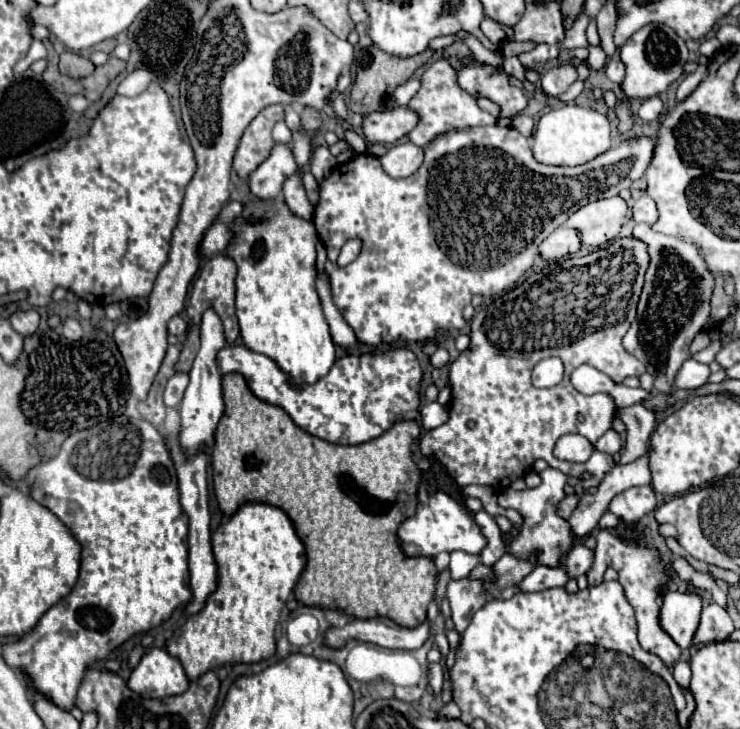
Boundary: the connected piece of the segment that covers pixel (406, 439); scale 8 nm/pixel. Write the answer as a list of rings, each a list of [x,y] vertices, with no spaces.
[[[225,374],[221,388],[225,414],[217,424],[211,452],[213,486],[219,508],[225,516],[231,516],[241,504],[263,502],[281,508],[291,518],[307,554],[307,566],[293,590],[297,602],[303,606],[341,610],[353,618],[383,616],[405,628],[415,628],[425,622],[427,606],[435,594],[437,570],[431,558],[409,558],[401,552],[395,532],[405,520],[405,514],[393,504],[397,494],[417,492],[419,468],[411,460],[411,442],[419,436],[417,422],[399,420],[379,438],[357,446],[339,446],[311,436],[301,430],[283,408],[255,398],[241,374]]]

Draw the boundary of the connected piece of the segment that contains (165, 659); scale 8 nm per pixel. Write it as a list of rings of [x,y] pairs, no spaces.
[[[151,648],[139,660],[127,680],[127,688],[145,698],[167,698],[183,694],[189,686],[181,662],[163,648]]]

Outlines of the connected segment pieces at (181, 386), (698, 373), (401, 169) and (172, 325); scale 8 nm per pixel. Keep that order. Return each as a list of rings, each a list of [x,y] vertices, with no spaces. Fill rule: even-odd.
[[[175,372],[175,374],[169,378],[167,386],[165,386],[165,396],[163,396],[163,398],[165,398],[165,406],[169,406],[169,408],[179,406],[187,384],[189,384],[189,374],[185,374],[185,372]]]
[[[685,360],[685,364],[679,368],[673,388],[677,390],[695,390],[701,388],[703,384],[707,384],[709,378],[709,366],[695,362],[695,360]]]
[[[403,142],[403,144],[389,148],[389,152],[385,156],[381,156],[379,160],[381,160],[383,170],[391,178],[407,178],[413,172],[417,172],[417,168],[421,166],[423,148],[419,148],[411,142]]]
[[[175,316],[175,318],[171,318],[171,322],[169,322],[169,334],[183,336],[183,334],[187,332],[187,328],[189,328],[189,324],[187,324],[181,316]]]

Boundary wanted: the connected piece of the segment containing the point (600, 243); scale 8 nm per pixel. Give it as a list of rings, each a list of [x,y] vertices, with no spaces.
[[[615,196],[605,200],[595,200],[579,208],[577,212],[573,212],[565,224],[579,232],[581,246],[597,250],[597,248],[603,248],[619,234],[625,218],[625,214],[621,214],[621,208],[627,210],[627,204]]]

